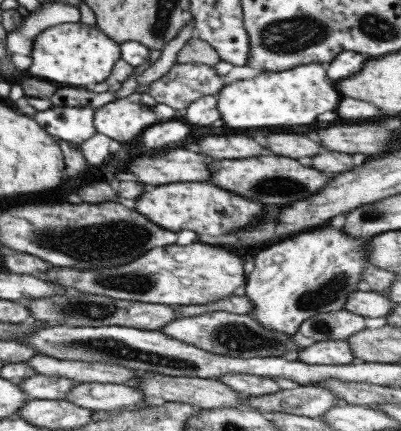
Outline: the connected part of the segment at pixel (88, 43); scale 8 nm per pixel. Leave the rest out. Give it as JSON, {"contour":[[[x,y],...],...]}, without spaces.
{"contour":[[[79,21],[54,25],[42,31],[34,40],[31,57],[33,65],[26,72],[28,76],[55,81],[58,85],[88,89],[111,75],[115,61],[121,57],[121,50],[120,44],[96,25]]]}

